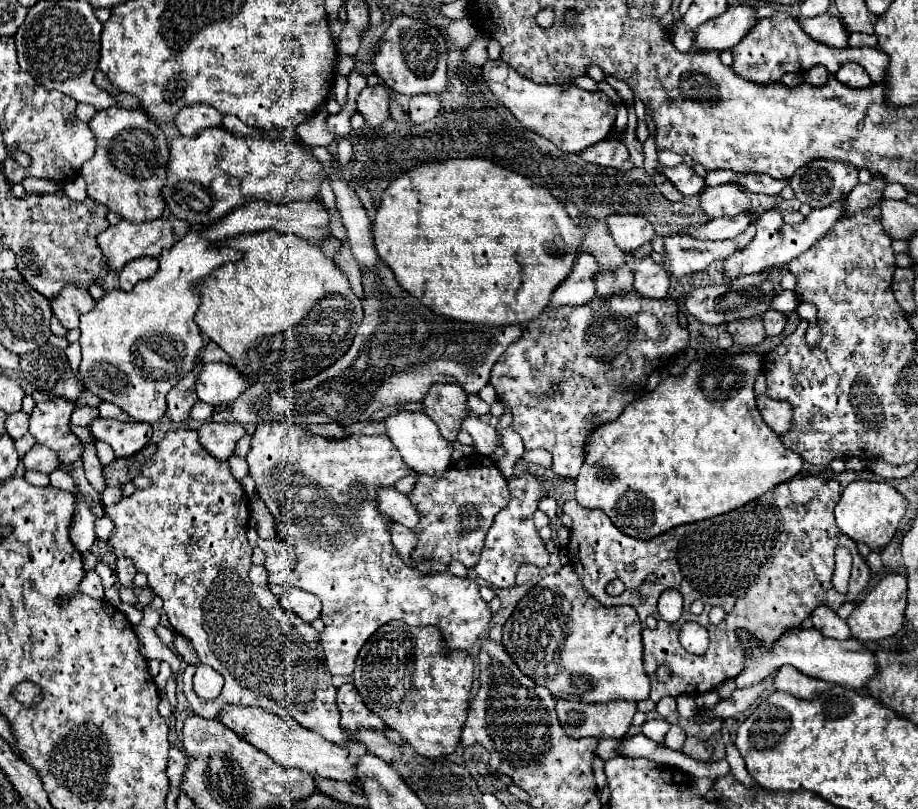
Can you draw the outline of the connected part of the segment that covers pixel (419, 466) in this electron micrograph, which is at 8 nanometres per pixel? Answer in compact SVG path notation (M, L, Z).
M400 411L396 415L390 415L384 419L386 429L388 429L388 437L392 439L392 443L396 445L396 449L400 451L404 463L416 473L416 475L434 475L434 477L444 477L446 469L452 463L452 451L454 445L450 441L446 441L440 433L440 429L436 427L436 423L432 423L432 419L426 413L410 413L410 411Z

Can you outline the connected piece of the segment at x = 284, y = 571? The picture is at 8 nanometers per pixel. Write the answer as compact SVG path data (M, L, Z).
M280 537L264 541L260 539L256 543L266 553L266 571L268 571L268 583L270 585L286 585L290 573L296 567L296 555L292 547L288 547Z

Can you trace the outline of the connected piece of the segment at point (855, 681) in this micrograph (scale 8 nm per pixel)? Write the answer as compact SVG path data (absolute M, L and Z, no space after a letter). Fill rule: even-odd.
M796 629L790 633L784 633L772 645L754 643L750 651L752 653L746 655L748 659L744 661L742 673L734 679L736 687L740 687L740 689L760 683L768 675L776 673L782 665L792 665L794 669L798 669L804 675L810 675L810 677L816 677L822 681L830 681L830 683L838 683L838 685L846 685L846 687L854 687L854 689L864 687L864 683L868 683L868 679L876 671L872 651L864 649L864 645L860 641L856 641L856 639L848 639L848 641L826 639L816 629Z

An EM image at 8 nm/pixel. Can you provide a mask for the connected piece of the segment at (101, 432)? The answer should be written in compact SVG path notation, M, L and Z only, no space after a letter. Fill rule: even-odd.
M98 417L92 423L92 435L98 441L108 443L116 457L130 457L150 441L152 427L150 423L122 423Z

